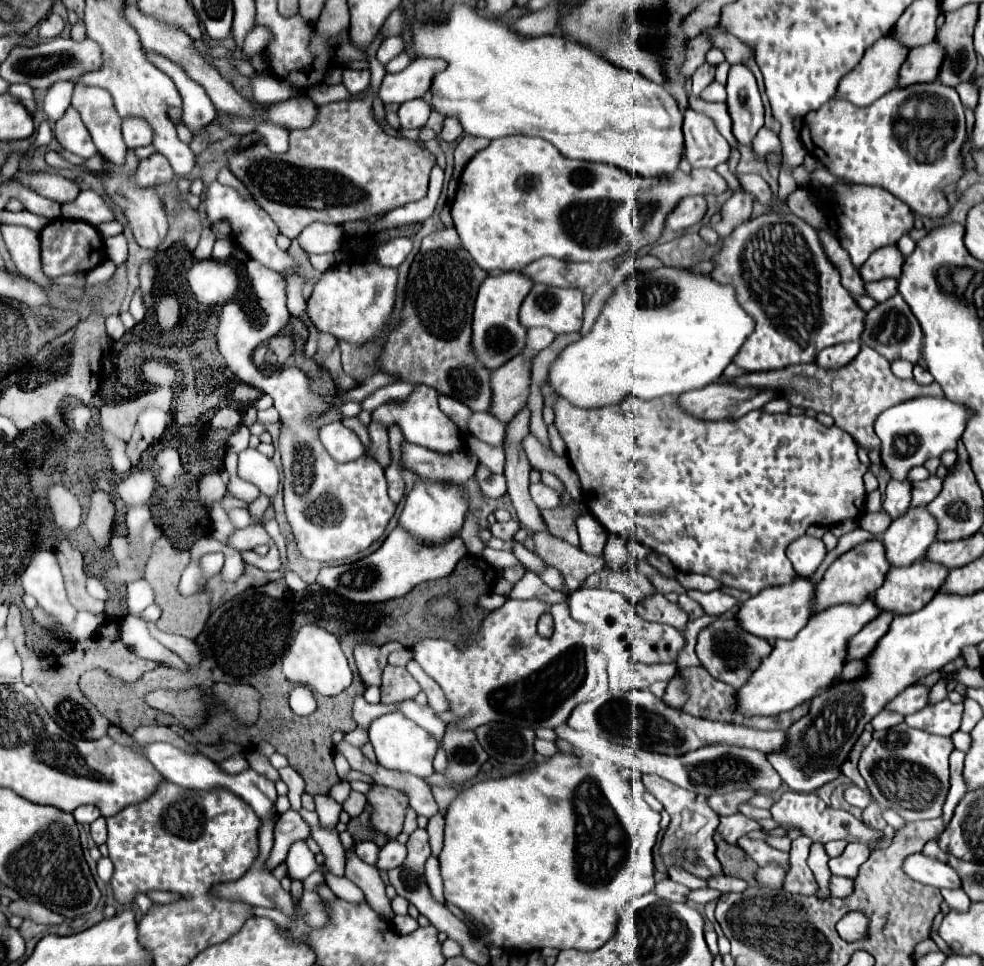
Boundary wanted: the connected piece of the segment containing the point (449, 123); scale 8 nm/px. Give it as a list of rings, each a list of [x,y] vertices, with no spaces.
[[[447,116],[447,118],[445,118],[445,122],[443,122],[441,138],[443,138],[445,142],[451,142],[451,140],[457,140],[461,134],[463,134],[463,128],[461,128],[459,120],[457,120],[457,118],[453,118],[453,116]]]

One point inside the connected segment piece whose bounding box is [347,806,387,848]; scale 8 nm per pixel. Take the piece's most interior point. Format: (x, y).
(360, 830)

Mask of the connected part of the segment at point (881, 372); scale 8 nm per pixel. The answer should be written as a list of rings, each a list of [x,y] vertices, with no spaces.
[[[861,344],[861,352],[855,356],[853,362],[839,370],[823,370],[815,364],[801,364],[801,366],[787,366],[783,370],[767,370],[767,372],[747,372],[737,378],[719,378],[719,382],[733,384],[739,388],[759,388],[759,390],[771,390],[781,394],[785,400],[789,400],[793,406],[801,408],[813,408],[815,412],[825,412],[835,418],[835,424],[847,430],[853,440],[865,448],[865,450],[877,450],[879,452],[879,438],[875,436],[873,424],[881,412],[887,408],[915,396],[931,394],[931,396],[943,396],[937,382],[929,386],[919,386],[915,380],[899,380],[891,372],[891,364],[881,358],[873,348],[867,344]]]

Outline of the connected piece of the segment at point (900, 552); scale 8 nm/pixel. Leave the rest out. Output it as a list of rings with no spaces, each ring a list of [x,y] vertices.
[[[923,508],[907,510],[905,516],[891,522],[891,526],[881,536],[885,546],[885,556],[891,566],[903,568],[917,560],[923,560],[929,544],[935,540],[937,522]]]

